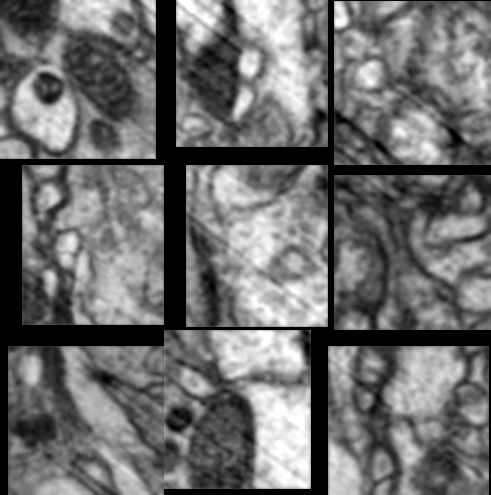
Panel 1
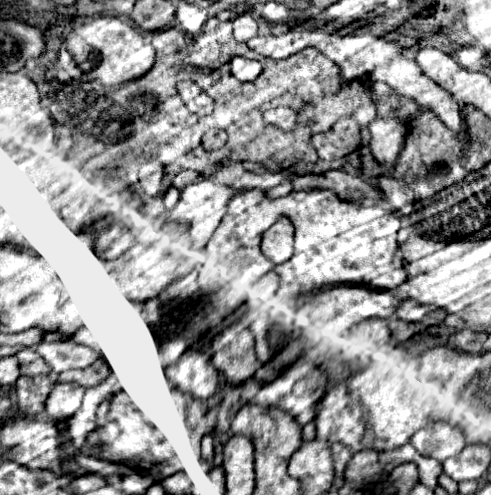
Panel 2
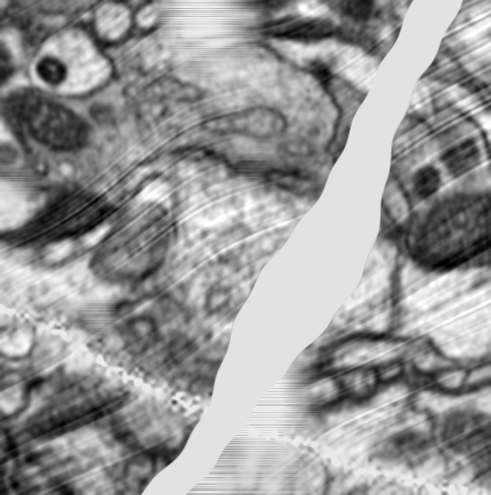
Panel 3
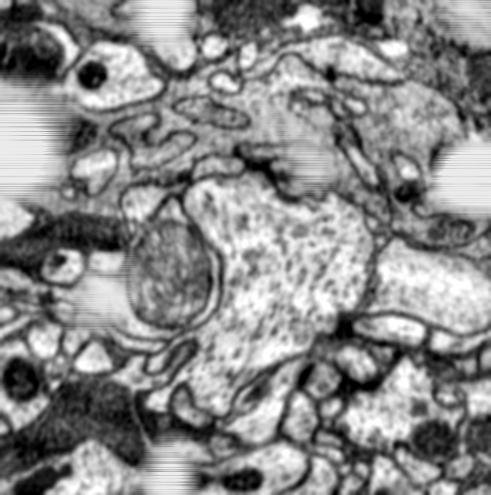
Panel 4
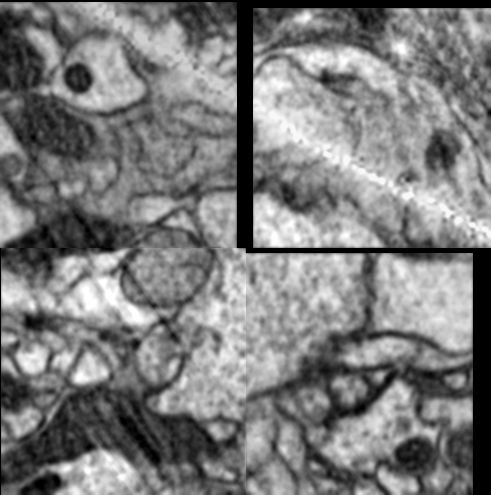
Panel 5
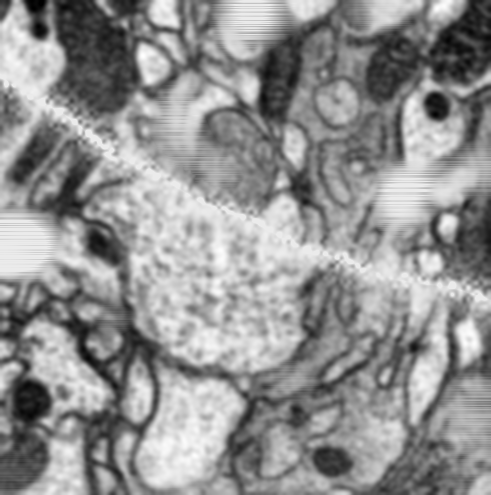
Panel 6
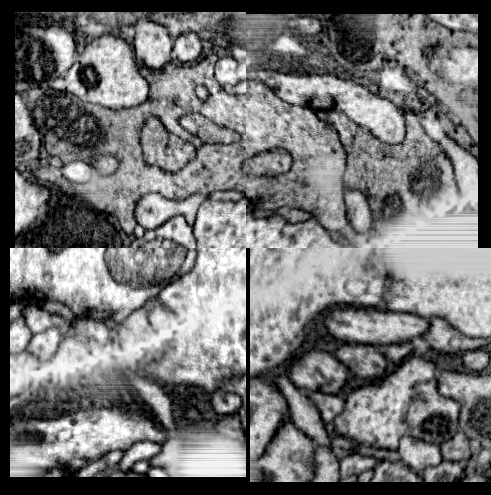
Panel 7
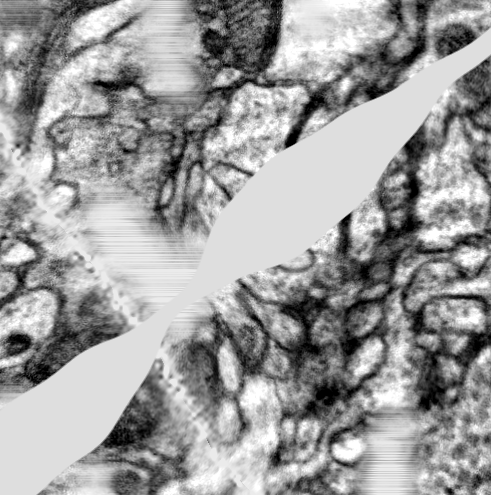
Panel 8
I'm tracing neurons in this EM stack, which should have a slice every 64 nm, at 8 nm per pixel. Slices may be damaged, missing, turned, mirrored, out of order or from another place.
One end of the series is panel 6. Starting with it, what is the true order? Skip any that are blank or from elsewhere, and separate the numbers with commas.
6, 4, 5, 7, 3, 1, 2, 8

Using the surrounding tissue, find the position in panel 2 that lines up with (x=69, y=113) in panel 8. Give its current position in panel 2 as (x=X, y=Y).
(x=333, y=64)

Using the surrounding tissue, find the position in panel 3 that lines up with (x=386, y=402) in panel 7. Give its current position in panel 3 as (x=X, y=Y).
(x=365, y=421)

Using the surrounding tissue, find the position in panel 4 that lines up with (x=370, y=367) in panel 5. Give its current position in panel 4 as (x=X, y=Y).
(x=377, y=341)

